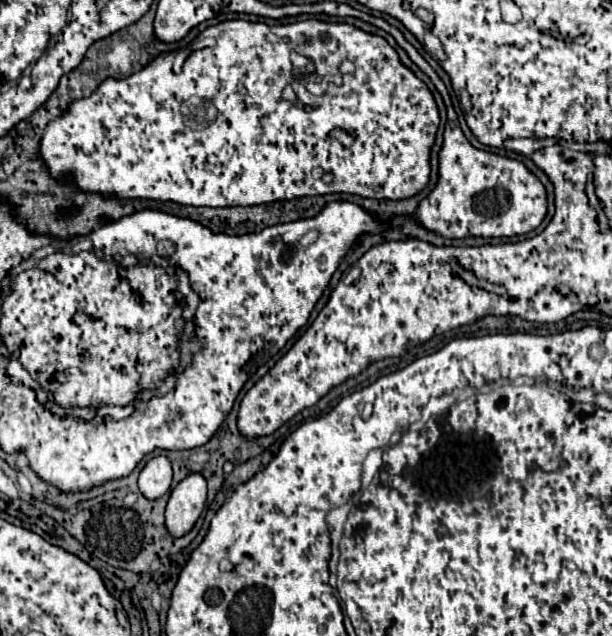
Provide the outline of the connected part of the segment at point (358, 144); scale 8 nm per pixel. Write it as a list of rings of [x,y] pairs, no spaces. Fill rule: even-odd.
[[[317,18],[283,26],[227,20],[203,30],[195,41],[178,50],[176,55],[175,52],[161,52],[143,70],[129,78],[105,78],[91,96],[73,100],[57,120],[45,126],[39,158],[55,180],[69,178],[79,192],[113,196],[119,200],[171,200],[177,204],[211,208],[259,206],[275,200],[331,192],[375,200],[405,200],[413,198],[429,184],[429,160],[437,130],[439,110],[433,94],[423,80],[401,64],[397,52],[385,38],[363,32],[347,22],[321,22]],[[269,34],[281,36],[285,46],[293,42],[295,46],[309,48],[309,58],[315,64],[325,64],[325,74],[337,74],[339,62],[349,58],[355,64],[355,82],[337,86],[335,92],[327,92],[319,98],[293,86],[298,99],[283,100],[281,94],[289,82],[289,72],[273,66],[275,48]],[[205,104],[215,108],[213,118],[201,114]],[[305,104],[319,104],[319,110],[307,112]],[[187,120],[195,120],[197,124],[193,126]],[[323,170],[333,174],[333,182],[323,182]]]

